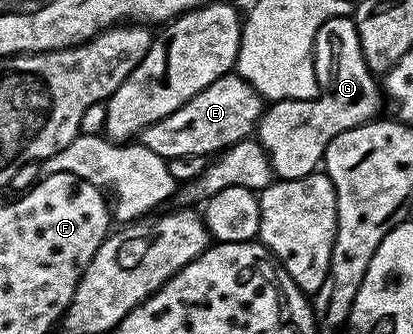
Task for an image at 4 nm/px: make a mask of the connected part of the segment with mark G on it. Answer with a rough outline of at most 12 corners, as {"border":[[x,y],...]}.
{"border":[[352,17],[313,45],[317,97],[274,102],[255,137],[299,180],[380,115],[383,86]]}

